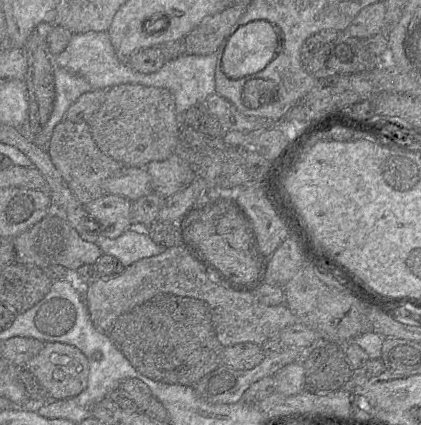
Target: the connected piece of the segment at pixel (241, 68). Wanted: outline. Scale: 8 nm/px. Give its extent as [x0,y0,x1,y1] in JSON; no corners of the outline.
[221,20,278,79]

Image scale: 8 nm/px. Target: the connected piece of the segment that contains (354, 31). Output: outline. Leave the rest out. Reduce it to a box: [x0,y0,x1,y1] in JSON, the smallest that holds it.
[345,1,386,39]

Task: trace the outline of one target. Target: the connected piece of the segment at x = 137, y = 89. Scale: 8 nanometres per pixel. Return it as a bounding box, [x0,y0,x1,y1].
[89,84,180,167]

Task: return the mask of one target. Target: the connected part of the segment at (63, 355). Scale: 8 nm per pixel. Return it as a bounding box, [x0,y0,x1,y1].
[20,342,89,409]

